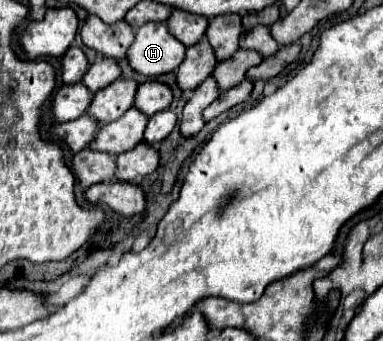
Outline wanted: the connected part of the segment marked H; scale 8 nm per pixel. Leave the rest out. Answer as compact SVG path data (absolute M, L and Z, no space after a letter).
M148 22L136 30L136 38L126 52L126 58L134 72L156 78L174 72L180 66L184 52L186 48L176 38L170 38L166 22Z

